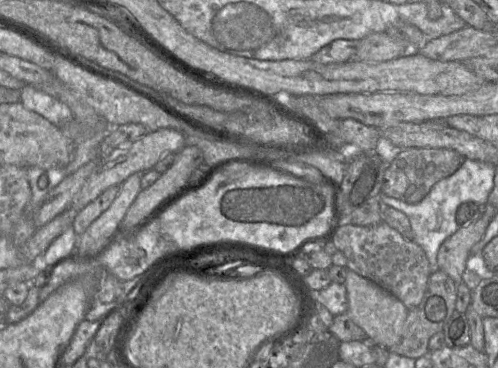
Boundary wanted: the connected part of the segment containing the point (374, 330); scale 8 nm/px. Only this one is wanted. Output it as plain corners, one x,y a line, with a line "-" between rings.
350,269
347,271
344,285
348,297
347,313
365,331
368,341
386,349
399,343
409,311
403,302
378,284

